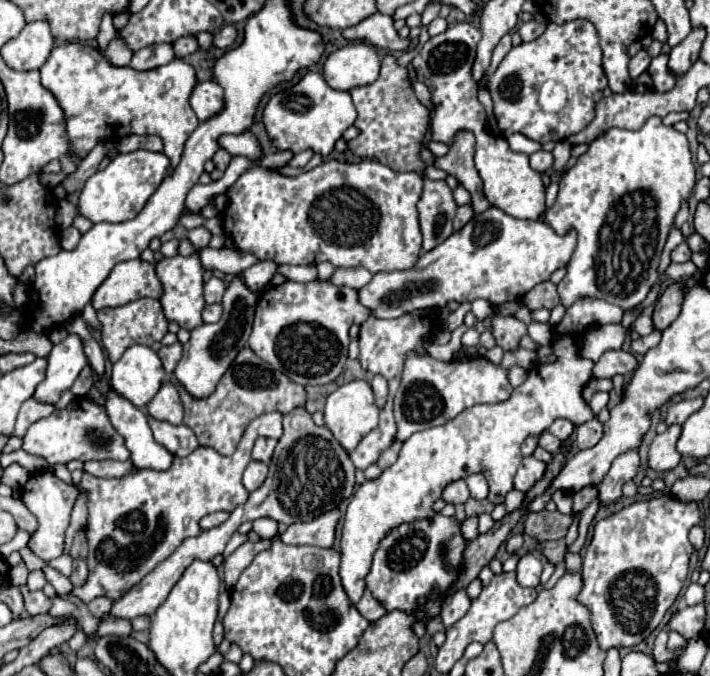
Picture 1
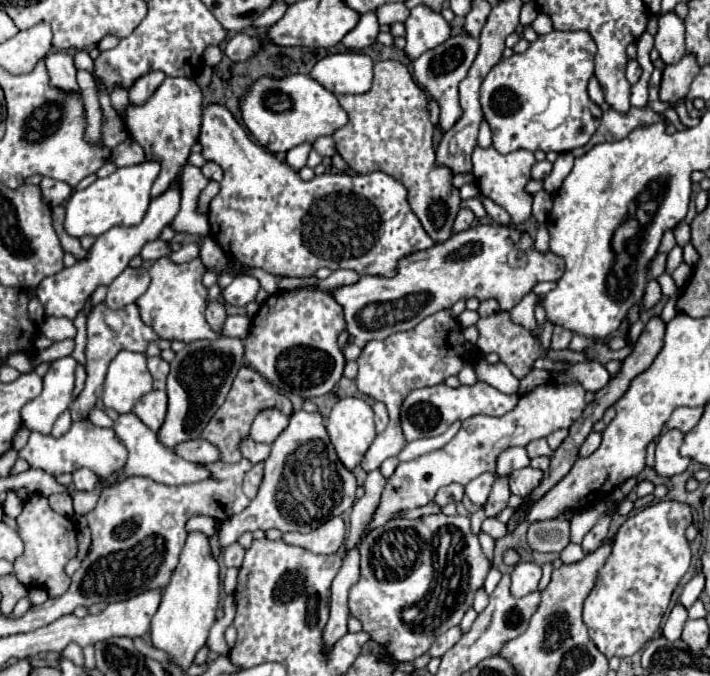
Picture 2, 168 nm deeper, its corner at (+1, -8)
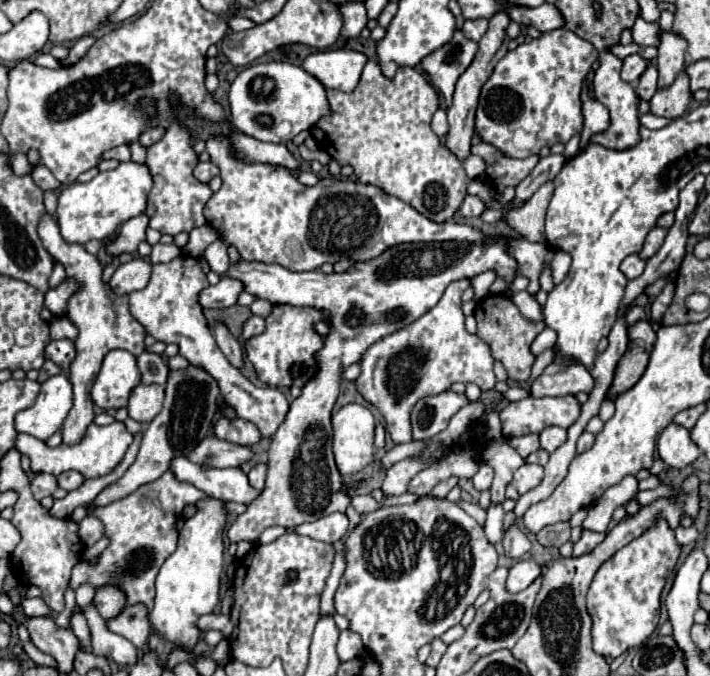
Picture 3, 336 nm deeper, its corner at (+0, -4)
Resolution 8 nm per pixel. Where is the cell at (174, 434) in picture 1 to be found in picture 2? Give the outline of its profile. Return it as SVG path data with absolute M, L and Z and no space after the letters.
M190 439L188 443L180 443L180 447L176 447L174 453L192 463L212 463L220 459L218 449L204 439Z

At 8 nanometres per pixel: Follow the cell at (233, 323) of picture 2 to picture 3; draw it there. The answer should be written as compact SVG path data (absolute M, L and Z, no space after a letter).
M251 317L245 321L243 325L243 337L251 339L253 335L261 335L261 331L265 331L265 319L263 317Z

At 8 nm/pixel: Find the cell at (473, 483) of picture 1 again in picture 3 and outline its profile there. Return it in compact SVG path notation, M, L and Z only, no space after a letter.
M481 463L481 465L479 465L479 471L477 471L475 477L473 477L475 489L485 491L485 489L491 487L491 481L493 481L493 469L491 469L487 463Z

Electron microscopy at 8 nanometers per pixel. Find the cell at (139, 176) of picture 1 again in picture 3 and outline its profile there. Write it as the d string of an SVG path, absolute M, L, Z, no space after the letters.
M127 161L119 163L119 167L113 171L101 171L89 183L73 183L65 187L57 199L57 223L61 237L67 243L79 245L85 245L91 239L103 241L105 237L115 233L121 223L145 213L151 185L153 179L147 165Z

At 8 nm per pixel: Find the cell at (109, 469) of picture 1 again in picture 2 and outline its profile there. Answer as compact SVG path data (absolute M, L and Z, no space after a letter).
M78 469L72 473L72 481L76 485L78 491L92 491L96 487L96 483L100 481L100 477L94 471L88 469Z

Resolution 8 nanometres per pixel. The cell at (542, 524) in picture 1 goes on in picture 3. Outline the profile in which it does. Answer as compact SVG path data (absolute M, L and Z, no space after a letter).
M555 523L549 527L543 527L537 533L537 541L545 547L561 547L571 537L571 525L569 523Z

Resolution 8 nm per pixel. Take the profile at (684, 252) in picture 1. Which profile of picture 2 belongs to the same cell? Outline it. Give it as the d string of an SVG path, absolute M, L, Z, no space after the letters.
M658 253L654 257L654 261L650 263L650 279L656 279L666 271L666 259L668 259L666 253Z

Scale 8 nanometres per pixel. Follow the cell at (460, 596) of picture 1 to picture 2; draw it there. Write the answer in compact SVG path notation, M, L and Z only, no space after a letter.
M456 625L456 627L450 627L444 635L440 635L440 637L434 639L434 643L432 643L432 647L430 647L428 653L430 653L432 657L442 657L460 637L462 637L460 627L458 627L458 625Z

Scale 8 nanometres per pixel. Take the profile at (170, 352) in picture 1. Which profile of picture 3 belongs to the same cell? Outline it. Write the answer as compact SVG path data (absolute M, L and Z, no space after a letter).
M141 353L137 357L137 367L141 371L141 381L143 383L159 383L165 385L169 369L165 367L161 355L155 353Z

